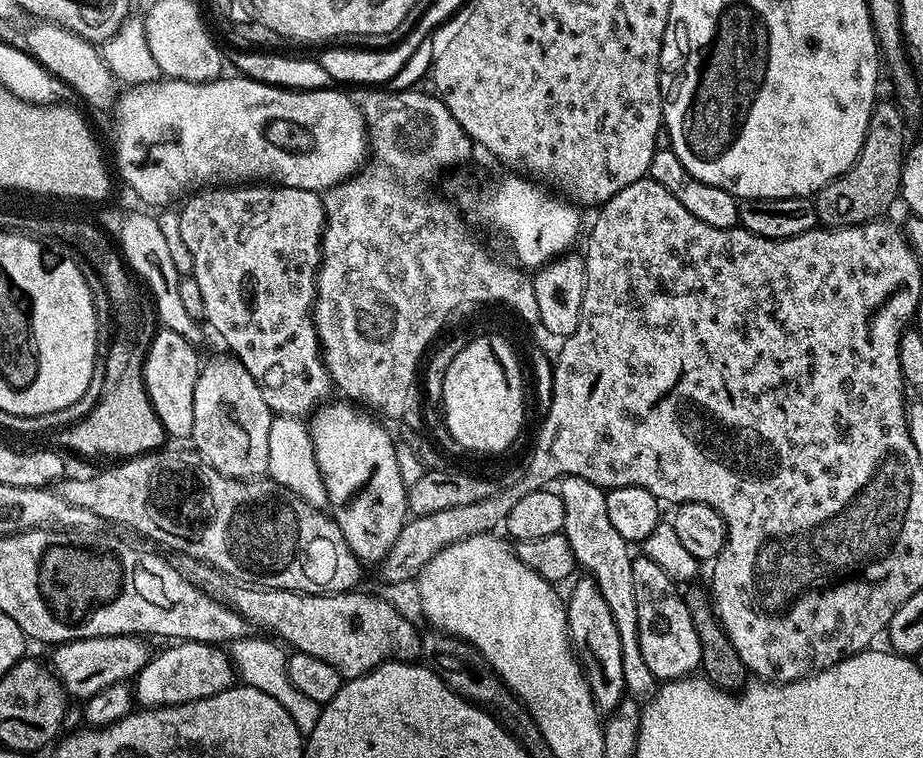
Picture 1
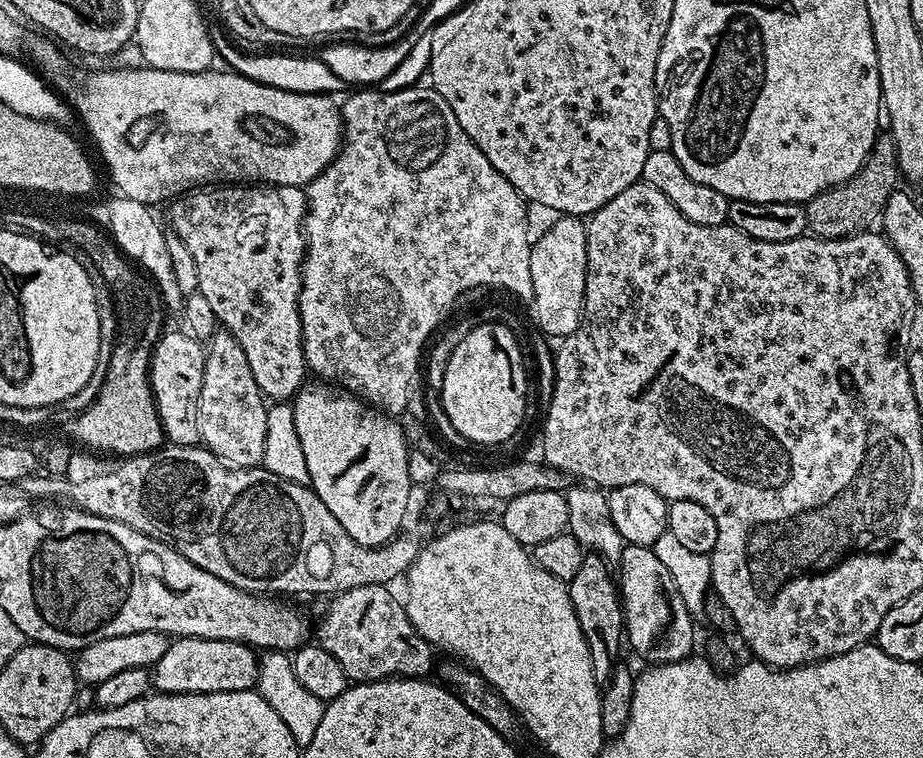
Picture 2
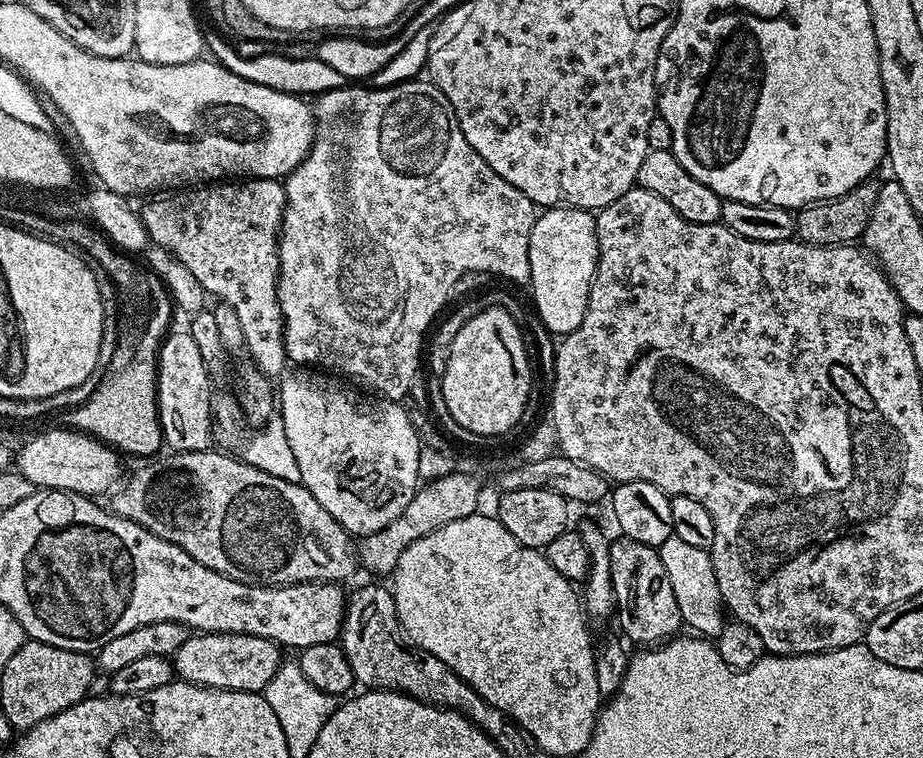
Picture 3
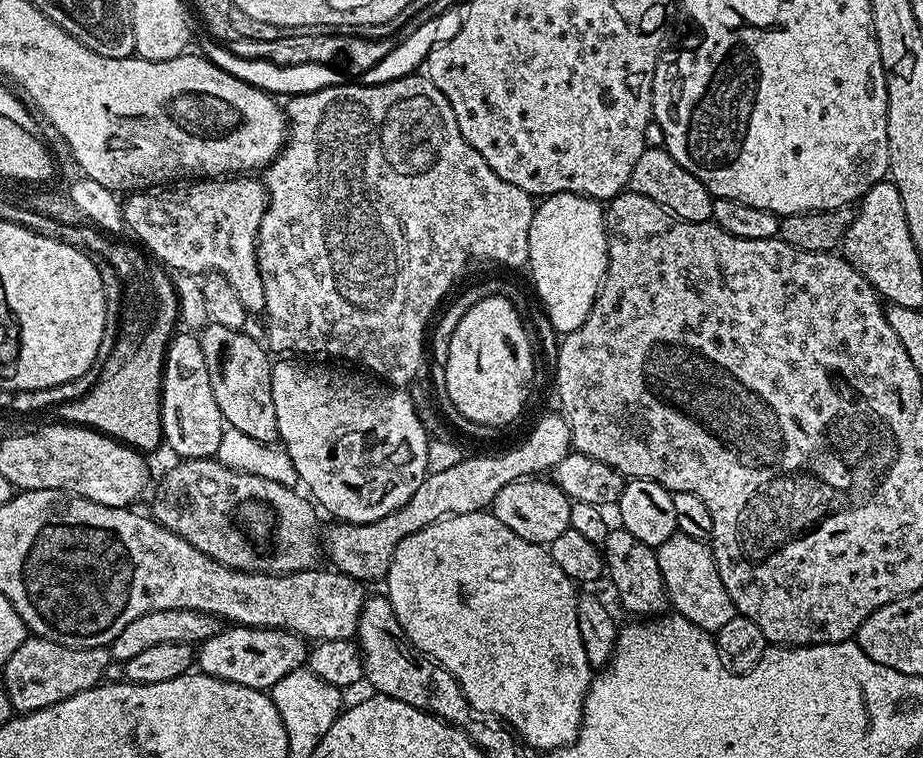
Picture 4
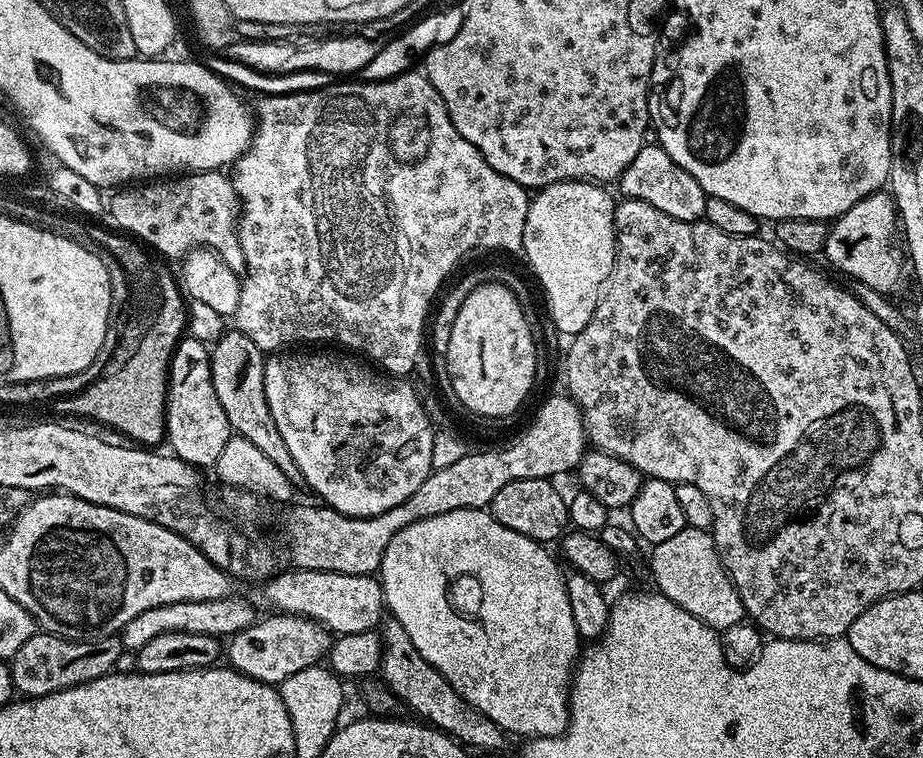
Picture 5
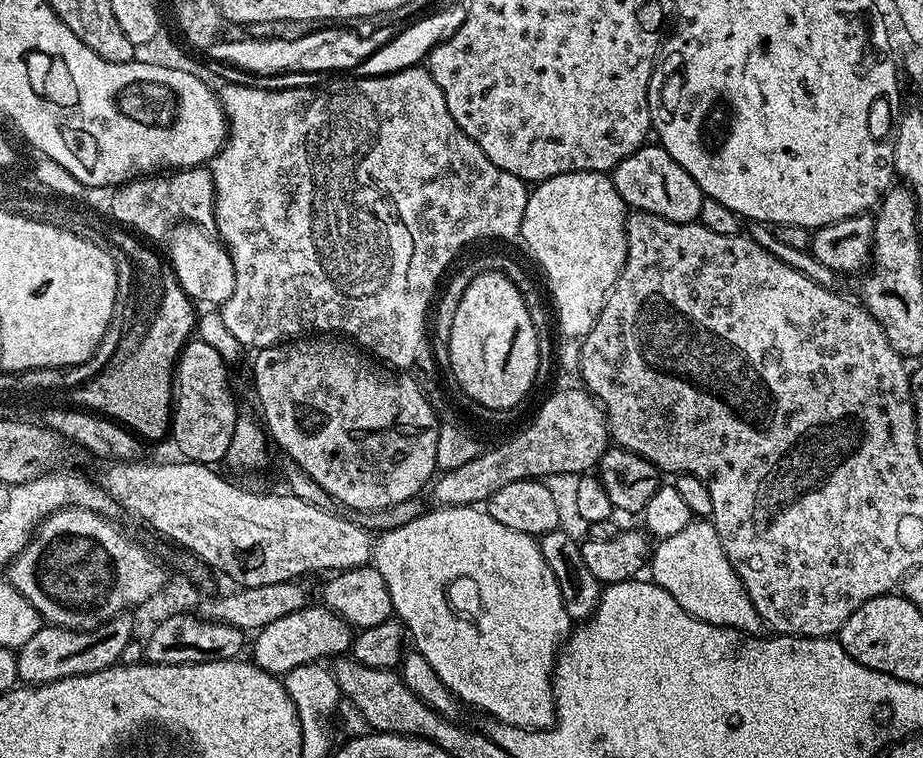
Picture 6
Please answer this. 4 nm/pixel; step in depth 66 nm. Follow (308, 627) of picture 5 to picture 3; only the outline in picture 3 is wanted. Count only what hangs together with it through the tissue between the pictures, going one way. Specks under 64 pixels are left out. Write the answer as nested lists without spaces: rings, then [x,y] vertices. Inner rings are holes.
[[[192,634],[175,654],[174,672],[179,679],[185,680],[188,684],[200,684],[204,688],[263,693],[270,678],[274,678],[274,674],[280,669],[280,652],[282,653],[281,645],[266,638],[258,638],[254,634]]]

